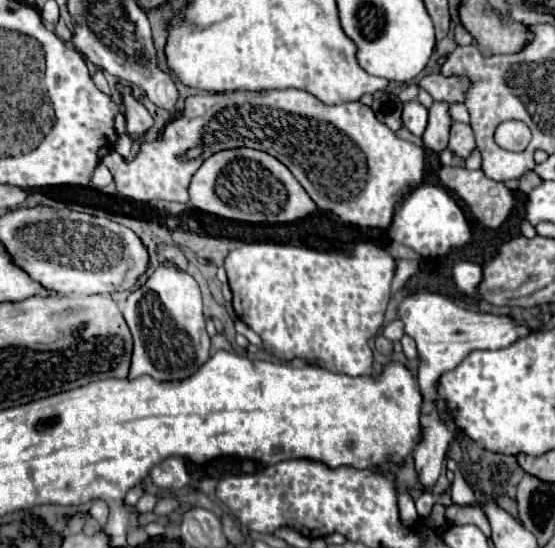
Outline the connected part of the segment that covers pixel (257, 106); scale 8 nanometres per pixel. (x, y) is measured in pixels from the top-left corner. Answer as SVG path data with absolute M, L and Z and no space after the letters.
M285 89L285 91L235 91L235 93L209 93L209 95L191 95L185 99L185 109L181 117L173 119L165 125L163 133L155 141L143 141L139 153L133 161L121 161L117 153L107 153L101 163L111 171L117 183L117 191L123 197L135 201L177 201L187 203L187 187L193 173L201 167L201 163L223 149L233 147L251 147L265 151L277 157L303 185L307 195L315 201L315 205L323 211L333 211L339 215L343 223L359 225L359 227L389 227L393 219L393 209L409 183L421 183L425 169L425 149L399 139L387 125L379 123L371 107L353 101L341 105L323 105L317 97L309 95L301 89Z

